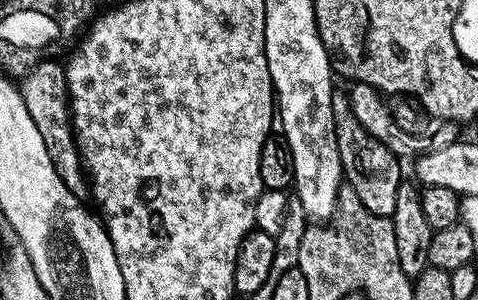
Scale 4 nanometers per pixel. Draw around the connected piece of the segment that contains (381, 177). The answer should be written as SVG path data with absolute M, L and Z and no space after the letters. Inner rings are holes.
M332 93L331 107L333 108L333 120L337 132L337 148L341 152L341 164L345 182L352 186L353 192L357 192L361 204L369 208L382 218L390 218L393 212L393 204L397 204L397 188L404 181L405 174L401 167L400 159L396 158L393 151L365 129L357 120L357 116L351 111L351 99L346 93Z

